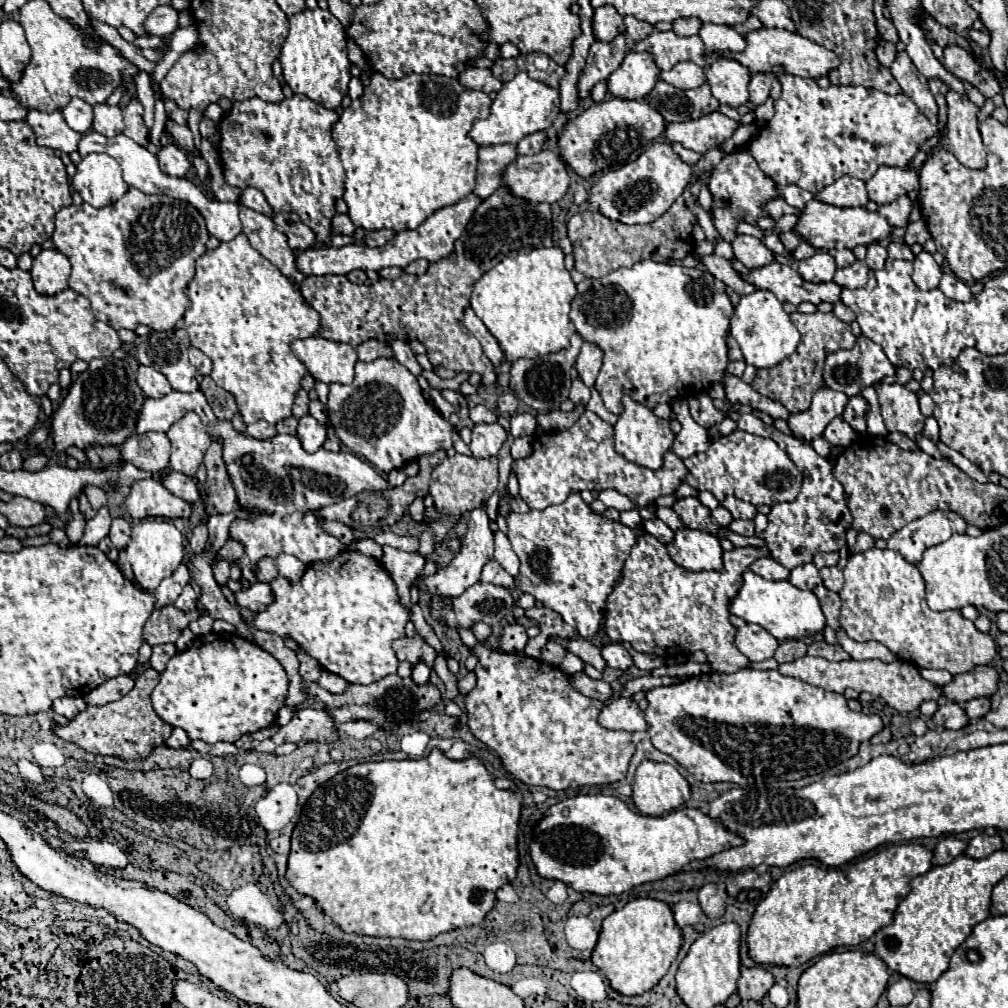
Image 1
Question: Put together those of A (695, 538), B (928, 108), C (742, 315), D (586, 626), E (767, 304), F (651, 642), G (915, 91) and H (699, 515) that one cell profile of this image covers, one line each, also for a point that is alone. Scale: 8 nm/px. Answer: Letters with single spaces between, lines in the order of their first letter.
A
B G
C E
D
F
H

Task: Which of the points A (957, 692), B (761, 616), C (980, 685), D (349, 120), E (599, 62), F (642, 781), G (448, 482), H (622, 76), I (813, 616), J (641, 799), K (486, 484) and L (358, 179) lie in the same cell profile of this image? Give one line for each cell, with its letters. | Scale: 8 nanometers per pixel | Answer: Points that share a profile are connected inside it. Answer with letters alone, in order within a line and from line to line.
A C
B I
D L
E
F J
G K
H

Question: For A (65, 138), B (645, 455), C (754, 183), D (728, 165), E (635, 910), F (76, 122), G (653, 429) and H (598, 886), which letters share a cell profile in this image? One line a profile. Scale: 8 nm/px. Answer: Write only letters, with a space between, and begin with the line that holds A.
A
B G
C D
E
F
H

